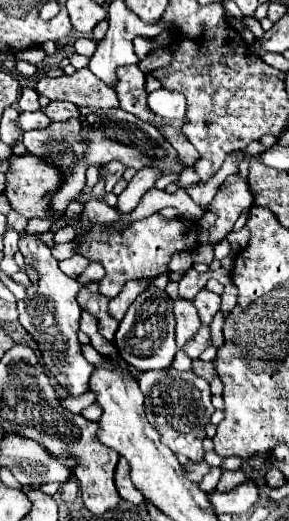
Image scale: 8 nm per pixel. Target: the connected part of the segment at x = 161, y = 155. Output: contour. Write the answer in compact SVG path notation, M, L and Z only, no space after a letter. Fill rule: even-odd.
M113 107L111 111L95 111L95 109L81 109L81 123L83 123L83 135L87 139L87 151L85 157L77 162L73 173L65 179L60 186L57 194L51 201L51 215L49 217L35 217L29 219L27 229L21 233L45 233L49 231L49 227L65 213L69 203L77 198L81 193L86 182L86 170L89 165L95 163L109 163L109 161L121 161L125 167L133 167L137 171L141 171L143 167L159 167L161 175L181 175L183 169L187 169L187 165L183 165L179 161L179 153L175 151L175 147L171 147L171 143L167 143L167 139L163 139L163 133L155 127L151 127L151 123L143 123L141 119L135 119L135 115Z

